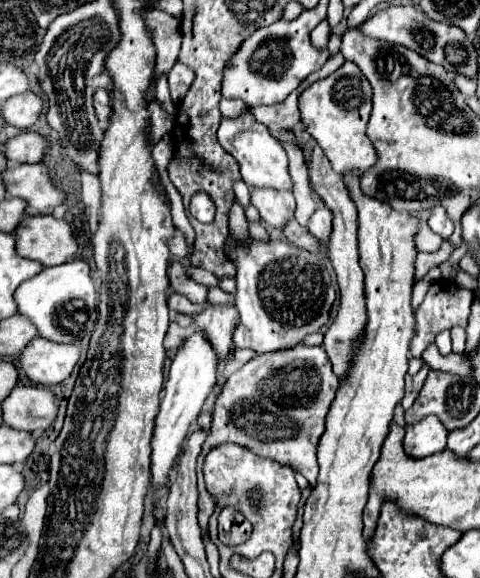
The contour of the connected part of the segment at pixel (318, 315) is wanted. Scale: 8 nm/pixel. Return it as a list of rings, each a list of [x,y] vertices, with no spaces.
[[[230,239],[226,251],[238,267],[236,309],[240,313],[240,325],[234,333],[234,347],[248,347],[258,355],[290,349],[326,325],[336,293],[322,255],[314,255],[286,241],[256,239],[246,241],[242,247]]]

